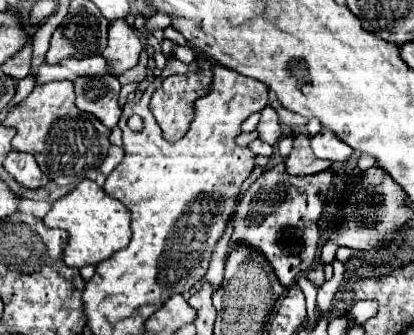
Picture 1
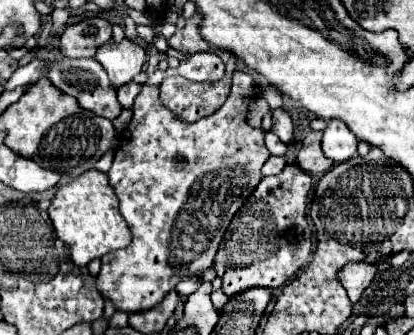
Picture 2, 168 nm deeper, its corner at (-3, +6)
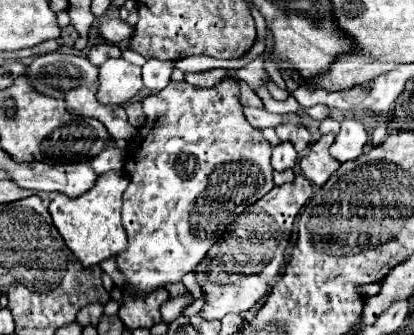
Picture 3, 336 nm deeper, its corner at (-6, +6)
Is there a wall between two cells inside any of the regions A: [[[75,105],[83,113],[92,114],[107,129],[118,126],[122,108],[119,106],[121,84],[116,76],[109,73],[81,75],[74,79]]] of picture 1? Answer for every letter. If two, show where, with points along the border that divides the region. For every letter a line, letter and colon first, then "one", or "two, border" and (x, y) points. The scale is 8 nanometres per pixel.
A: one

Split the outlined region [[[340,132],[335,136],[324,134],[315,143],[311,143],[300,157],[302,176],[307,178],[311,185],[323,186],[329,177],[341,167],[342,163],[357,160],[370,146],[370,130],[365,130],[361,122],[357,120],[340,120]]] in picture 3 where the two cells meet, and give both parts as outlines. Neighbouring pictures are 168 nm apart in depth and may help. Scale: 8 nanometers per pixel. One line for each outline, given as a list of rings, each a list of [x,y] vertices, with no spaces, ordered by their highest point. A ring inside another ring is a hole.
[[[340,120],[340,132],[336,135],[330,154],[338,162],[357,160],[370,146],[370,130],[365,130],[357,120]]]
[[[324,134],[315,143],[311,143],[304,154],[300,157],[300,168],[302,176],[307,178],[311,185],[323,186],[329,177],[341,167],[342,162],[338,162],[330,154],[335,135]]]

